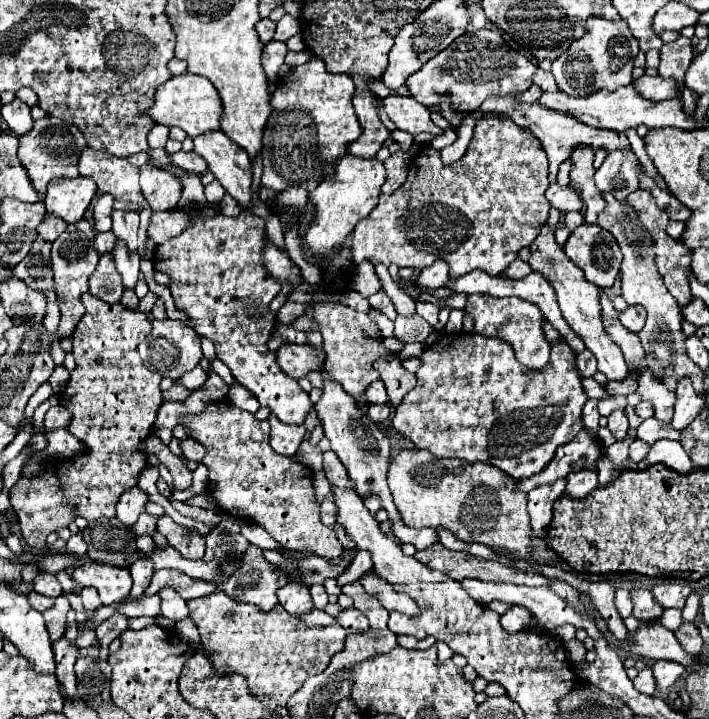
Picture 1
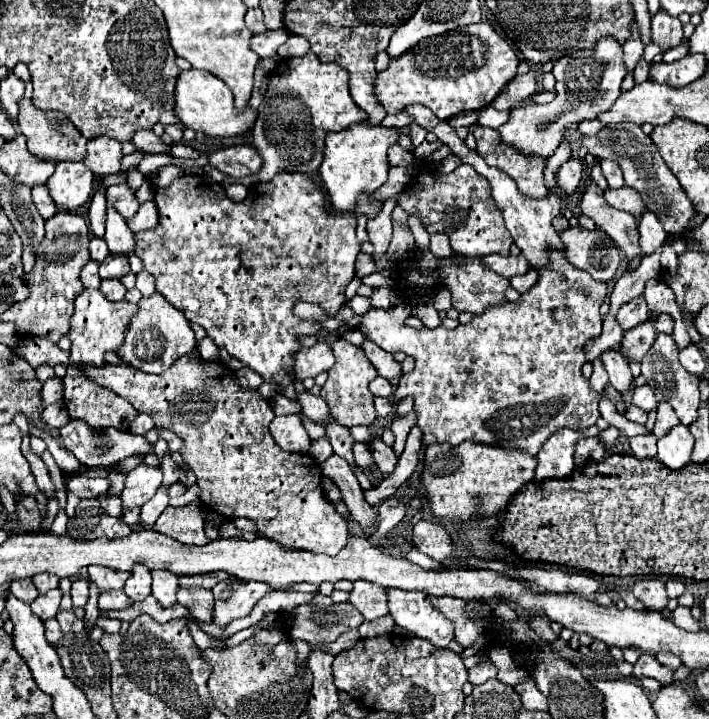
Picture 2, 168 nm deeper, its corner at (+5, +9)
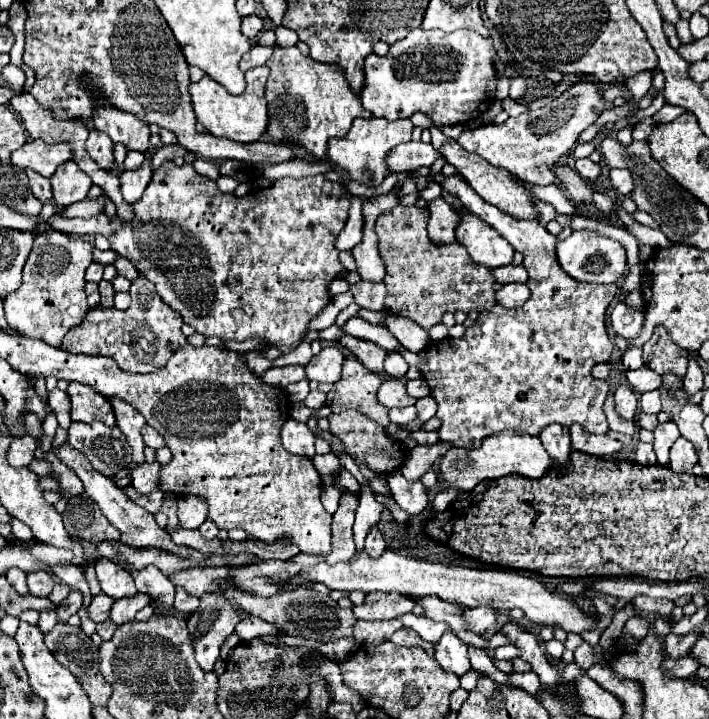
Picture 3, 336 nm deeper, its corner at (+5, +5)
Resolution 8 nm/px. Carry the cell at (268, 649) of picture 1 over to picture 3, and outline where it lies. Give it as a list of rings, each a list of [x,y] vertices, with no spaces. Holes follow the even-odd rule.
[[[177,588],[177,592],[175,592],[175,604],[173,604],[173,608],[175,608],[177,612],[181,612],[181,614],[191,614],[191,612],[197,610],[197,606],[199,606],[199,598],[187,594],[183,588]]]

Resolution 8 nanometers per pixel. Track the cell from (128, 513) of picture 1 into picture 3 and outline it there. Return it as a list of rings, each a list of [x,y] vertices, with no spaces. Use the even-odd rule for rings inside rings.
[[[143,462],[137,464],[131,472],[131,480],[133,480],[133,488],[139,494],[149,494],[153,490],[157,490],[157,478],[159,478],[159,462]]]

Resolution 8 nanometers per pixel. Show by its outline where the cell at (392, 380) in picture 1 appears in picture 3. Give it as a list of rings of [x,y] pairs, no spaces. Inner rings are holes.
[[[347,334],[339,336],[339,344],[349,348],[357,356],[357,360],[365,368],[369,368],[371,372],[379,372],[383,368],[383,362],[387,358],[387,350],[379,348],[377,344],[371,344],[369,340],[359,340],[359,338],[347,336]]]

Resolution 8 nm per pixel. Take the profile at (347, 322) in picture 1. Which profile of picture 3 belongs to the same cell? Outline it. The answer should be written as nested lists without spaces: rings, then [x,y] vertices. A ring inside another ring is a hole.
[[[347,358],[343,364],[343,378],[339,382],[335,382],[333,390],[327,394],[327,406],[333,412],[343,412],[343,410],[353,408],[353,410],[359,410],[361,414],[365,414],[367,418],[371,418],[373,422],[377,422],[379,426],[387,426],[389,424],[389,418],[387,418],[389,410],[377,402],[377,390],[381,384],[383,384],[383,376],[363,368],[363,364],[359,364],[355,358]]]

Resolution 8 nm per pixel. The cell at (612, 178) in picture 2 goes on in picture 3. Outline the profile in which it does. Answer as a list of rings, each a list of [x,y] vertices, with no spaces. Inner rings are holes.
[[[611,170],[611,184],[621,196],[629,196],[633,190],[633,174],[629,170]]]

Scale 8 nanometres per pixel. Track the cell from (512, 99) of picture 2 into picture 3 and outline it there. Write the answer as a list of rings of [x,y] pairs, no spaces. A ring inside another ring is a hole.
[[[515,76],[515,78],[509,78],[509,82],[511,82],[509,96],[511,96],[513,100],[519,100],[519,98],[523,98],[523,96],[525,96],[525,90],[527,90],[527,86],[525,86],[525,78],[521,78],[521,76]]]

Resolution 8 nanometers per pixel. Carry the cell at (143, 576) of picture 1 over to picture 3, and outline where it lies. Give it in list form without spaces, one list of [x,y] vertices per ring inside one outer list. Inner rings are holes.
[[[137,594],[137,596],[125,598],[125,600],[115,600],[115,604],[111,608],[111,614],[109,614],[109,620],[117,626],[125,624],[125,622],[131,622],[135,618],[135,614],[141,608],[145,608],[149,602],[151,602],[151,598],[147,594]]]

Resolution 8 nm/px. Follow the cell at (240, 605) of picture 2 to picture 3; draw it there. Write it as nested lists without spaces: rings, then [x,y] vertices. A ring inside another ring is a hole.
[[[223,594],[201,596],[199,608],[187,618],[187,628],[195,648],[195,658],[203,670],[209,672],[213,668],[221,644],[231,636],[239,620],[239,612],[233,608],[231,600],[223,598]]]

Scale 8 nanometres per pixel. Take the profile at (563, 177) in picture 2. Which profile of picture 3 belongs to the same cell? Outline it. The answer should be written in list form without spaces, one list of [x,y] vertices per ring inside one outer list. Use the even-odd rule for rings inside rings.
[[[583,158],[583,160],[577,160],[575,170],[577,170],[585,180],[595,180],[595,178],[599,176],[599,172],[601,172],[601,166],[595,164],[595,162],[591,162],[589,158]]]

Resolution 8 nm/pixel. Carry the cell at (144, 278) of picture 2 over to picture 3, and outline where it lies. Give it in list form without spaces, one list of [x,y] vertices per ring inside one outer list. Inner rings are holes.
[[[117,256],[115,262],[113,262],[113,266],[115,266],[117,274],[119,274],[119,276],[125,276],[127,280],[135,280],[135,278],[139,276],[137,268],[135,268],[131,262],[127,262],[123,256]]]

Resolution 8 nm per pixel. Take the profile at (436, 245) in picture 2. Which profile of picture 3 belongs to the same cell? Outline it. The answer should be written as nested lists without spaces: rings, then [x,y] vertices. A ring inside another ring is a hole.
[[[435,198],[429,202],[431,218],[429,218],[429,236],[435,244],[451,244],[455,242],[455,228],[459,224],[459,214],[455,208],[443,198]]]

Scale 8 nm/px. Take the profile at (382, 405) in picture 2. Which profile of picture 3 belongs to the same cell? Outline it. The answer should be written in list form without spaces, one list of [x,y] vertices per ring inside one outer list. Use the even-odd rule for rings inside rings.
[[[407,406],[407,408],[399,408],[399,410],[391,410],[389,412],[389,420],[393,424],[409,424],[415,418],[417,418],[415,406]]]

